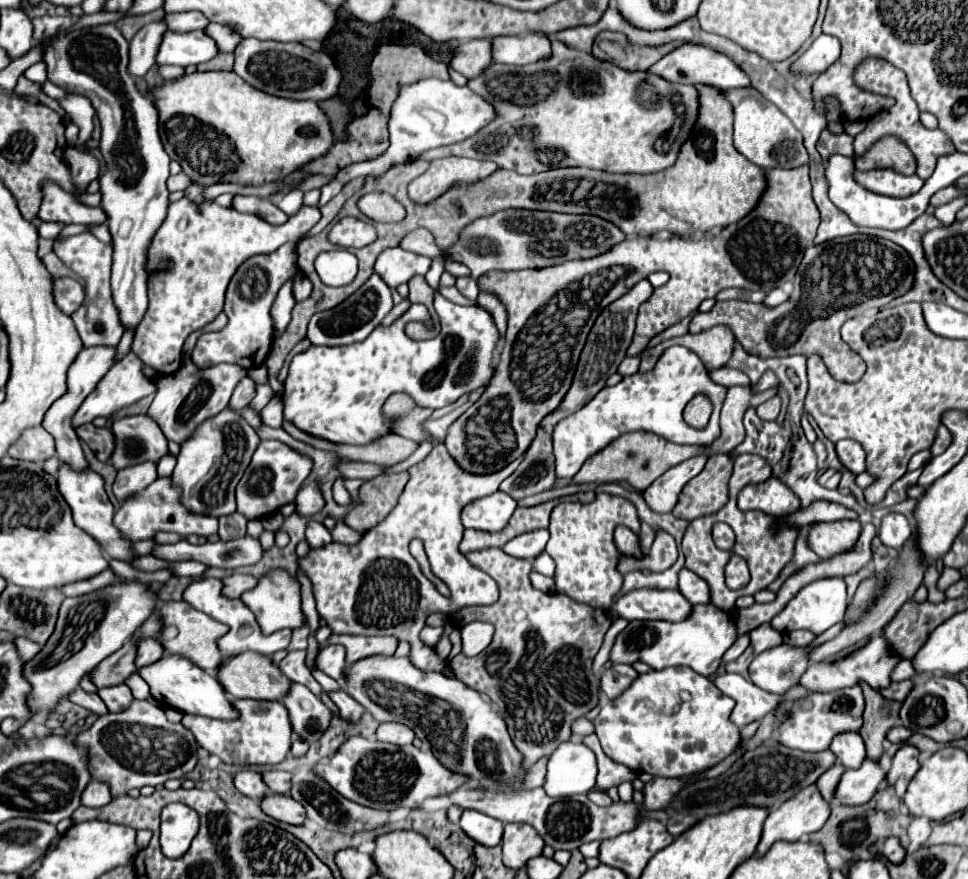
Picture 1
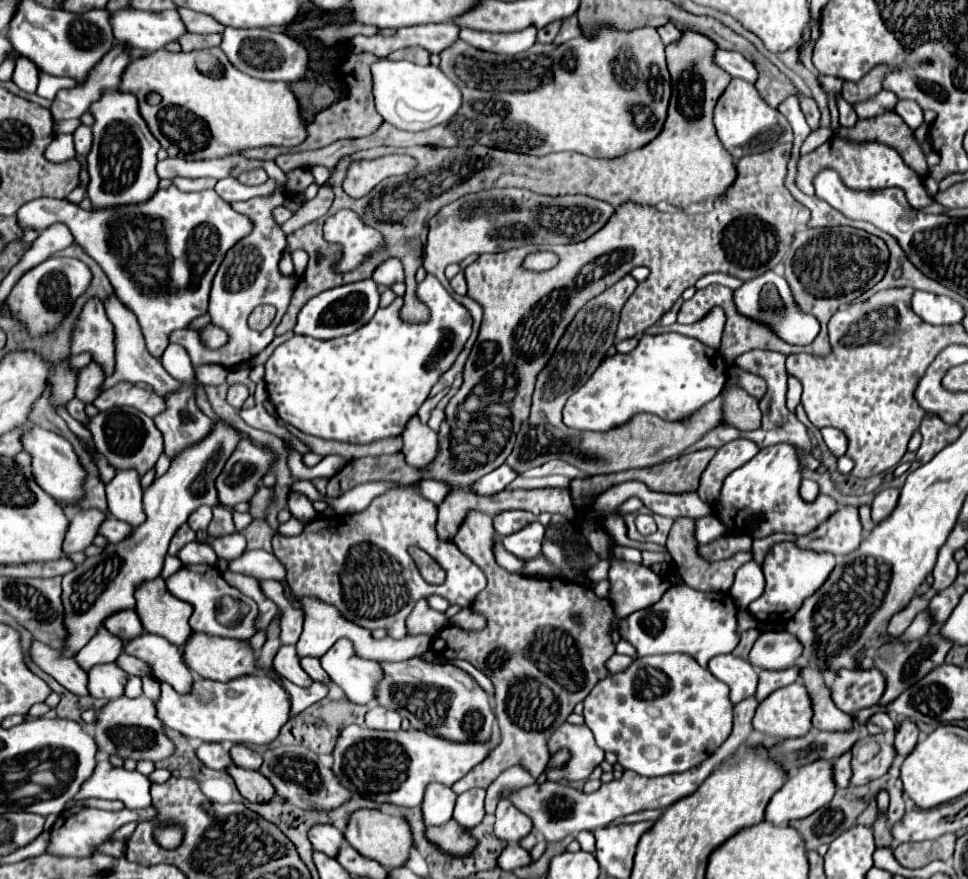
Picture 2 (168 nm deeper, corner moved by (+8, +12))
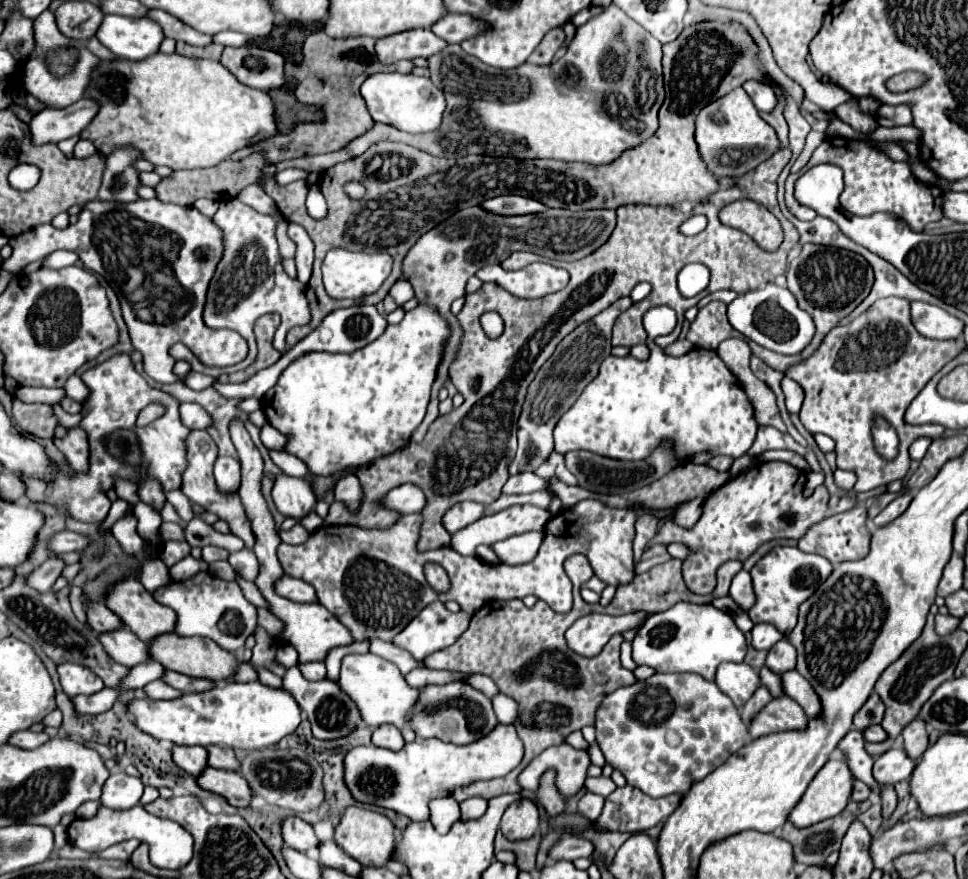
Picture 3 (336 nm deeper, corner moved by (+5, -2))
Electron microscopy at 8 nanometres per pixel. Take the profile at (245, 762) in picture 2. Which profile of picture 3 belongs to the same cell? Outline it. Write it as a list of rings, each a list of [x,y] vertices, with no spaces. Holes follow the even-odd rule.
[[[207,746],[207,766],[221,768],[221,770],[237,770],[239,760],[235,758],[235,752],[231,748]]]

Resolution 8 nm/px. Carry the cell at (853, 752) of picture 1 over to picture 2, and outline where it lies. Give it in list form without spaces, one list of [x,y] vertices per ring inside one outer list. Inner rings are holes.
[[[806,666],[806,668],[802,668],[802,678],[804,678],[804,686],[808,686],[808,692],[812,694],[812,704],[814,704],[812,726],[816,730],[822,730],[822,732],[852,730],[854,728],[852,716],[844,714],[842,710],[838,710],[834,706],[822,674],[818,670],[812,670],[812,668]]]

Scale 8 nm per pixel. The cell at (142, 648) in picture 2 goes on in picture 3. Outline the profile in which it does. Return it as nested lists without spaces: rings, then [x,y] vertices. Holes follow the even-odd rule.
[[[121,626],[113,632],[103,632],[99,634],[99,642],[105,646],[107,654],[123,664],[123,666],[129,666],[133,668],[135,664],[141,664],[145,660],[149,660],[149,654],[147,654],[147,648],[149,644],[139,640],[129,628]]]

